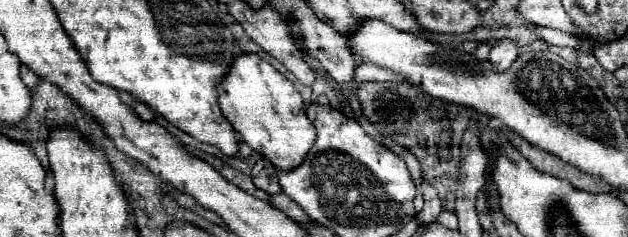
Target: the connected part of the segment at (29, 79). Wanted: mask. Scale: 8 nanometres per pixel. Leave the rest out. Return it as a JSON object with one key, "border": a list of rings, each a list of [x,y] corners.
{"border":[[[21,64],[20,76],[24,84],[29,88],[30,91],[35,90],[35,88],[37,87],[39,78],[32,70],[27,68],[24,64]]]}

